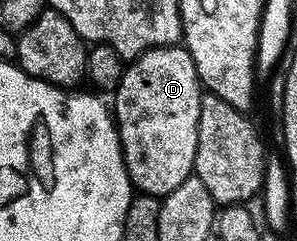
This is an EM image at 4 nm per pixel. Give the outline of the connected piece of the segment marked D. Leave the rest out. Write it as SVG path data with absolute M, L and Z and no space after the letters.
M179 44L147 49L125 68L114 96L116 130L132 184L141 194L163 199L194 173L202 96L194 59Z

